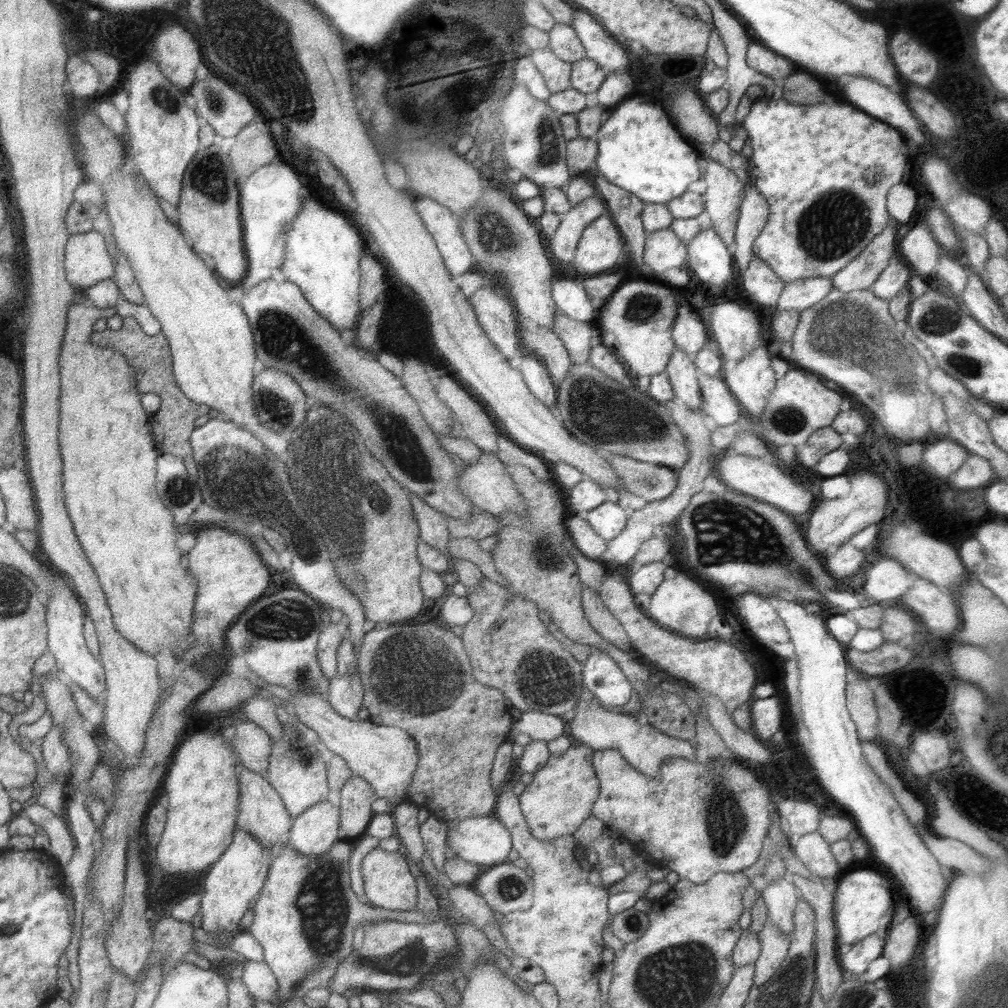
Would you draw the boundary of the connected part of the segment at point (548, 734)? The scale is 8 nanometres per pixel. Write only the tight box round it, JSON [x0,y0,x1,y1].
[513,712,567,742]

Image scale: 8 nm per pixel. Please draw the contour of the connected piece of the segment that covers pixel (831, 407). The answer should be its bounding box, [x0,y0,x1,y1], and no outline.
[711,370,841,454]

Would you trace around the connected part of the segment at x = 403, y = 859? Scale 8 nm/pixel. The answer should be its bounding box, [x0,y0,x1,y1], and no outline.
[361,846,417,912]

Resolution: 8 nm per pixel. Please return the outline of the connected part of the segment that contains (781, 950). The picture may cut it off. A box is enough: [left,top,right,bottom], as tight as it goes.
[753,924,791,988]

